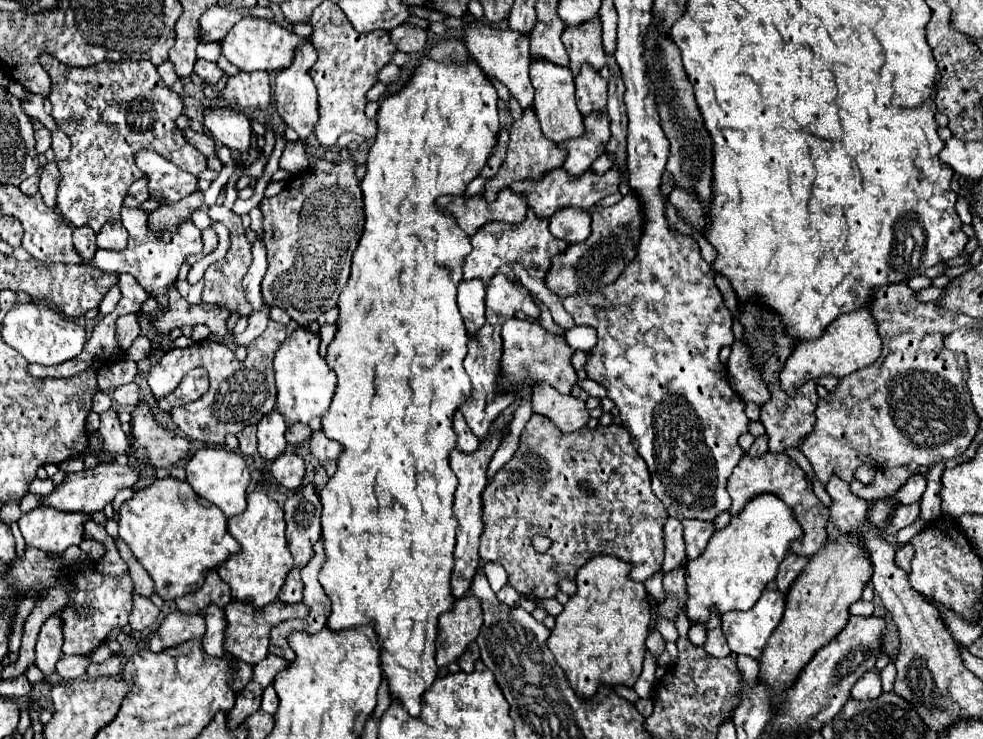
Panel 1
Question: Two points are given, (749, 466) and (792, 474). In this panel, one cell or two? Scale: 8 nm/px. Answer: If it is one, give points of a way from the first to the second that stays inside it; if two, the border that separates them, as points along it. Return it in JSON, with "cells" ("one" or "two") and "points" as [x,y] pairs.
{"cells":"one","points":[[771,488]]}

